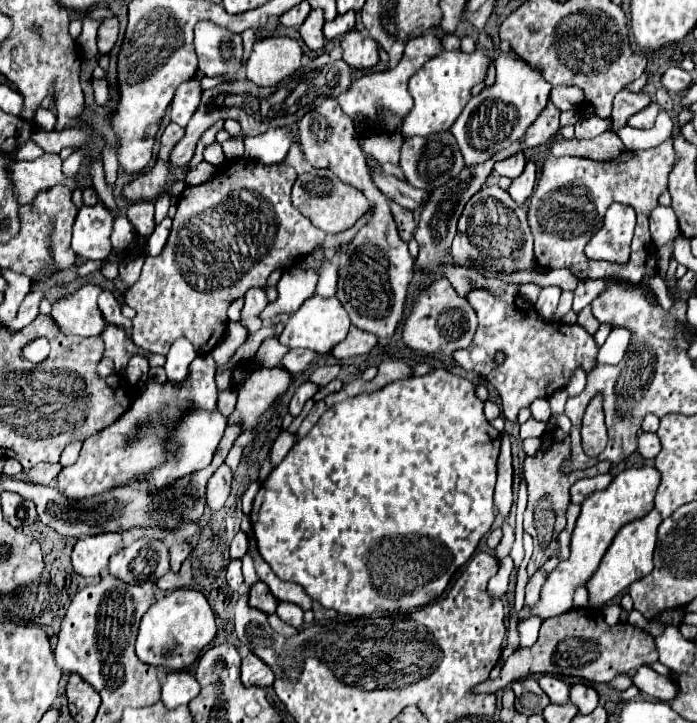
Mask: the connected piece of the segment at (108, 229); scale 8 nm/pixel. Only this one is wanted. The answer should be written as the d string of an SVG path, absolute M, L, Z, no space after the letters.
M83 206L75 218L73 232L73 250L85 260L101 260L111 252L109 236L113 232L115 216L103 206Z

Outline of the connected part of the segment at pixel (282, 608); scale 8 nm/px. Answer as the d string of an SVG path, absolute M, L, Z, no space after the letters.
M279 602L277 606L277 614L285 624L291 624L295 628L303 626L303 610L291 602Z

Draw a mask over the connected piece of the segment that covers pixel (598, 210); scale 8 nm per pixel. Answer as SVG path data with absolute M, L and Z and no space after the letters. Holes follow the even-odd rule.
M673 140L663 142L657 148L625 152L621 158L609 162L597 162L589 158L549 158L543 166L537 188L531 194L529 224L535 236L535 260L539 266L567 268L579 280L623 276L629 282L641 282L649 272L655 272L655 254L649 236L649 212L659 206L659 196L667 190L667 176L675 160ZM613 202L633 206L637 212L637 228L627 264L607 264L603 260L591 260L583 248L603 226L603 216Z

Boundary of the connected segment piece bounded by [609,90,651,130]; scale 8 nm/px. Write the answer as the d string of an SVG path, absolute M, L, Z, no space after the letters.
M621 90L617 96L615 96L615 102L613 102L613 110L611 110L611 128L613 130L619 130L627 124L627 118L637 114L639 110L643 110L647 104L651 102L651 98L643 92L635 94L635 92L629 92L629 90Z

